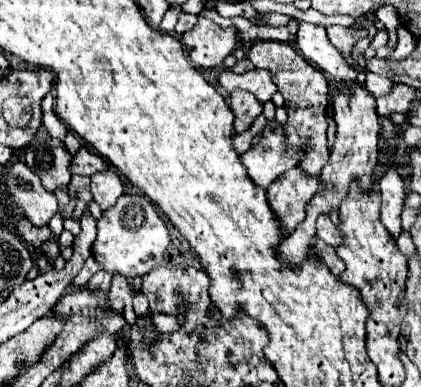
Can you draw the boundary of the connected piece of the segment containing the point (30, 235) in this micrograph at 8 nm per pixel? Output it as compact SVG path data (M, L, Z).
M22 218L18 224L16 224L16 230L20 234L20 240L24 240L26 244L30 244L34 250L40 250L40 244L48 238L54 236L54 232L50 230L50 226L32 226L32 222L28 218Z

